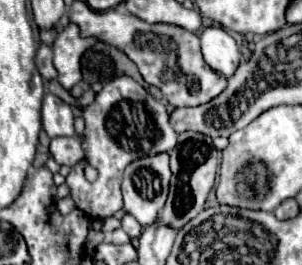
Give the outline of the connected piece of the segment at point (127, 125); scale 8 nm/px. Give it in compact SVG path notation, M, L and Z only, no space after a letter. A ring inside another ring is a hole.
M129 76L113 78L103 86L103 90L95 96L93 104L83 110L85 118L85 158L75 164L67 176L67 184L71 188L71 198L75 206L83 210L89 218L111 218L117 210L123 208L121 200L121 178L127 164L139 160L143 156L159 152L169 152L175 148L177 132L169 124L169 114L163 102L155 100L139 82ZM91 164L97 168L99 176L95 182L89 182L83 174L83 166Z

